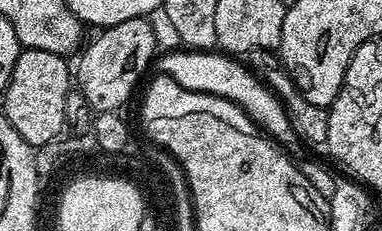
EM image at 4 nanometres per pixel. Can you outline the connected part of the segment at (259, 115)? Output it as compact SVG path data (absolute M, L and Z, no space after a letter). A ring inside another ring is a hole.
M169 50L156 61L155 68L162 76L169 76L179 86L192 92L205 92L208 96L217 96L230 105L238 104L266 137L272 138L278 145L294 143L293 123L289 111L268 84L250 70L240 59L217 50ZM161 60L161 61L160 61ZM233 103L233 104L232 104ZM261 128L262 129L261 129Z

